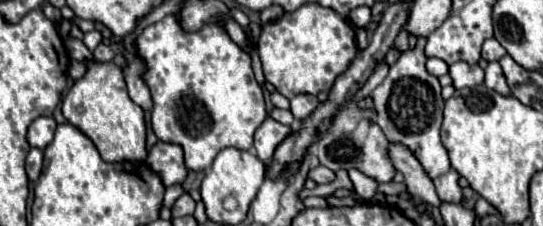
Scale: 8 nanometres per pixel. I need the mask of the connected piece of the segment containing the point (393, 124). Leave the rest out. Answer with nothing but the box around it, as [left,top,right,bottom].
[373,39,451,179]

